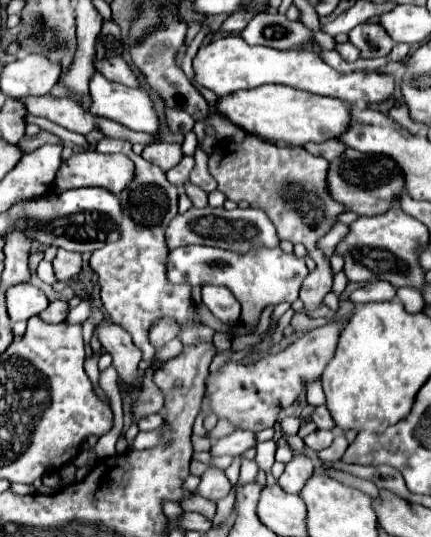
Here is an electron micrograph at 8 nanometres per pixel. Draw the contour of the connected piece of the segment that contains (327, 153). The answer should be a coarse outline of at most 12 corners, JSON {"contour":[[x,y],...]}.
{"contour":[[336,139],[324,143],[306,143],[304,149],[312,155],[332,161],[346,147]]}

